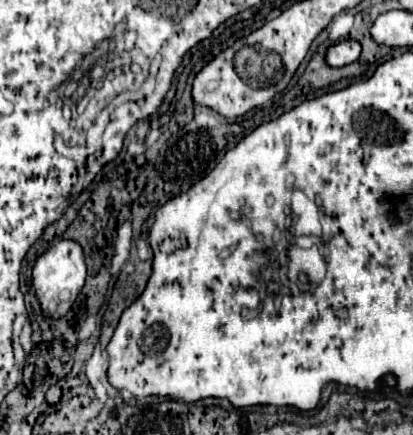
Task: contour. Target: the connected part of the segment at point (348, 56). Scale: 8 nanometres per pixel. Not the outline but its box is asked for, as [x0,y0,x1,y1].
[324,40,360,68]

